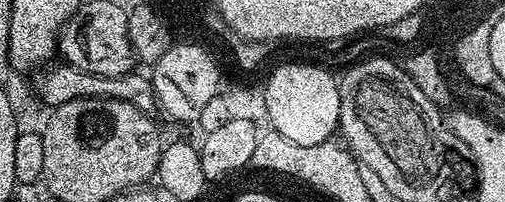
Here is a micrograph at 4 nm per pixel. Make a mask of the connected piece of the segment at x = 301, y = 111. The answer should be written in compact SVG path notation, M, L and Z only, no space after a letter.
M280 65L263 86L267 124L277 133L286 135L290 143L314 147L314 143L329 140L340 123L340 86L320 65Z

